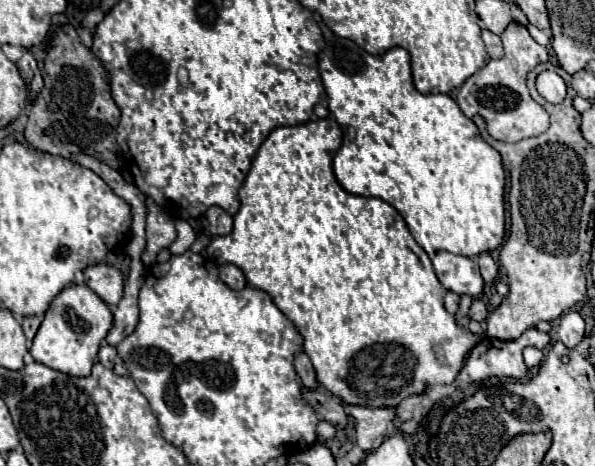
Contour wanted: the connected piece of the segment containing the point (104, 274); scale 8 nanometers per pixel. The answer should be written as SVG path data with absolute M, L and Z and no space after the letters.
M96 264L84 270L86 286L98 294L108 306L116 306L124 294L124 280L118 268L110 264Z

